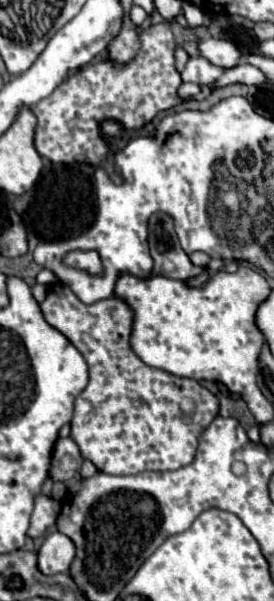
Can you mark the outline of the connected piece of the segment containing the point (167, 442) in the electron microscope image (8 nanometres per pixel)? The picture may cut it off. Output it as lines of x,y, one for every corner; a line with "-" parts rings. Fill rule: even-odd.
65,283
49,287
45,301
41,303
45,321
63,333
89,365
89,385
77,397
75,415
71,419
71,439
79,445
81,455
95,463
95,467
109,475
135,475
141,471
165,471
179,469
193,461
199,435
219,413
219,399
199,385
195,379
175,377
167,371
145,365
131,349
129,337
133,331
133,309
121,297
107,297
93,305
85,305
-
141,399
141,407
135,401

